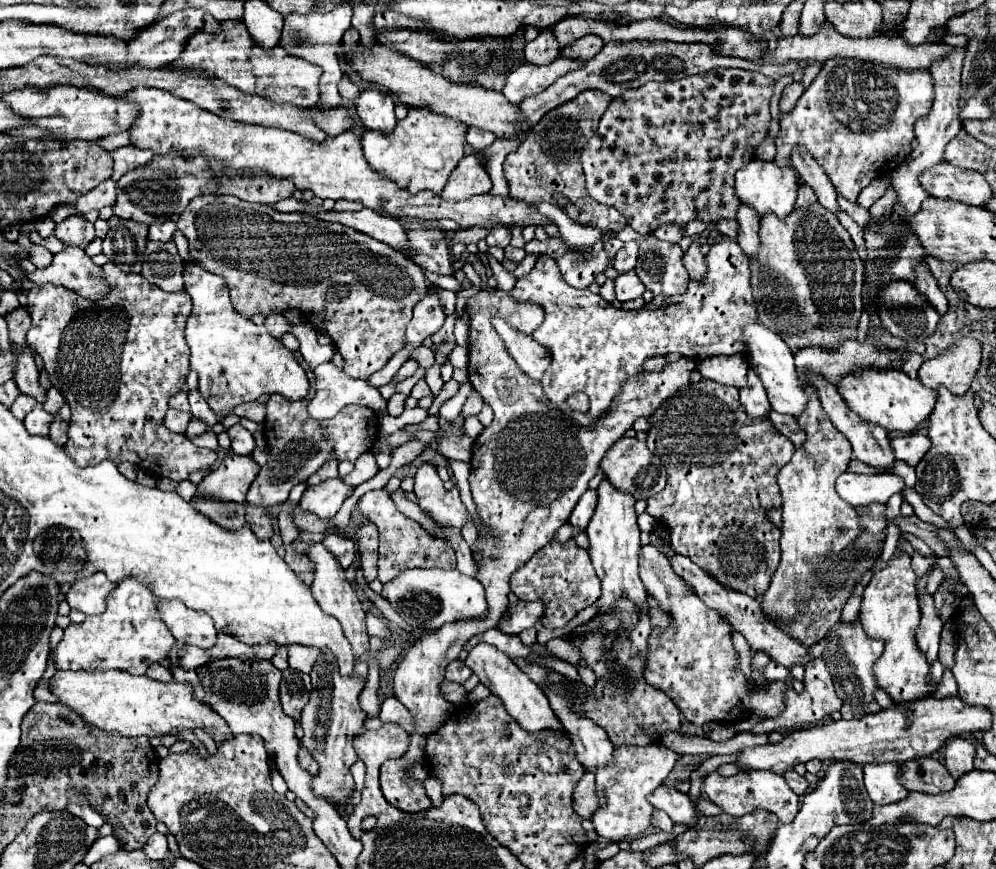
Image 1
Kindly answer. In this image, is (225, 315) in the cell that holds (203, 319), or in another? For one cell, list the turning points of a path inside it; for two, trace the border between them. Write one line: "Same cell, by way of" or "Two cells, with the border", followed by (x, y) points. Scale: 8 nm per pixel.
Same cell, by way of (214, 319)

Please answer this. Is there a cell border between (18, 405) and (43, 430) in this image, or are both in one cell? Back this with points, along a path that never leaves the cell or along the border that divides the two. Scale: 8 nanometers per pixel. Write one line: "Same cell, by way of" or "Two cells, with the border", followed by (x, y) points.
Two cells, with the border (23, 421), (25, 419), (25, 416), (27, 416), (27, 414), (31, 412), (31, 410), (33, 410), (33, 408), (35, 408), (35, 406), (38, 403)

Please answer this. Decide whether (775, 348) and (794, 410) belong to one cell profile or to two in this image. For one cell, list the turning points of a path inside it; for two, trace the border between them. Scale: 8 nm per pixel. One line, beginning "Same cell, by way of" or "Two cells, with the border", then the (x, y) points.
Same cell, by way of (784, 378)

